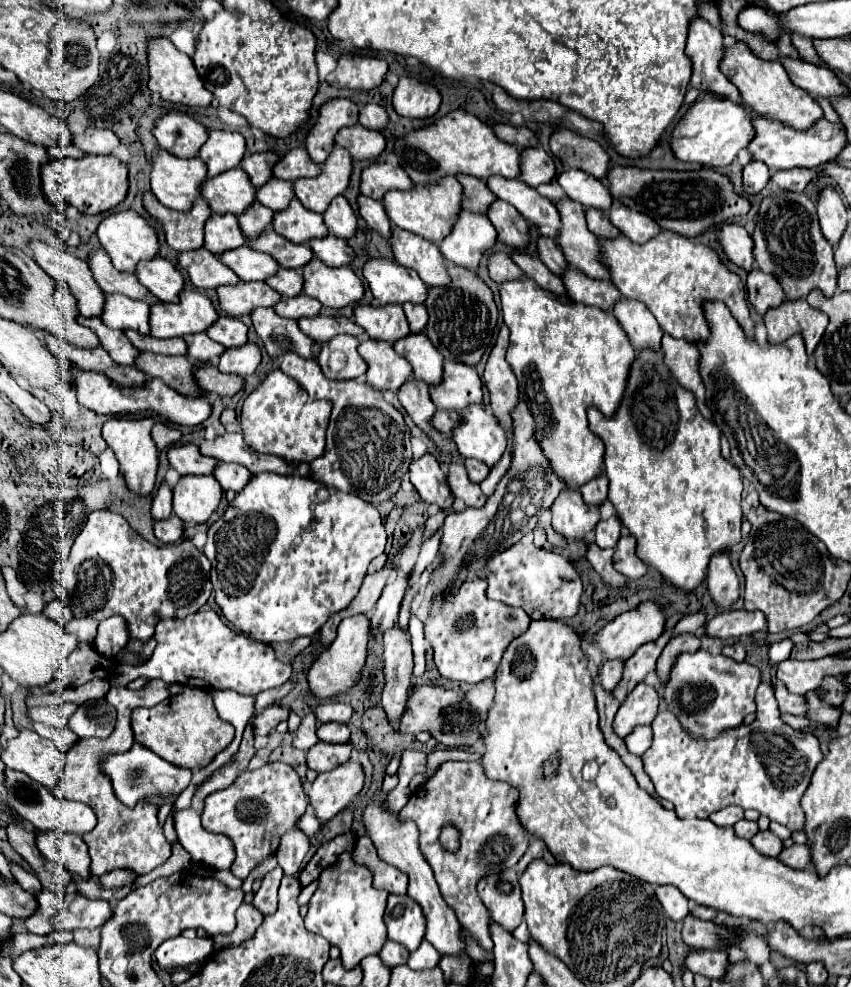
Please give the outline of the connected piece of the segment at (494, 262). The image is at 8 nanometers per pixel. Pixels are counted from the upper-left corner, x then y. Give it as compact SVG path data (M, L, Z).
M495 252L489 258L489 276L497 284L503 284L503 282L509 282L509 280L523 278L523 272L521 272L521 268L517 268L517 264L513 264L513 260L507 254Z

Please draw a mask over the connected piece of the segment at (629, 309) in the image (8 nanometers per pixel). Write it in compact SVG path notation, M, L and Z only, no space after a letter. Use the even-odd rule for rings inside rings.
M623 298L619 304L615 304L613 316L623 326L625 334L635 350L661 346L663 330L659 328L657 320L653 318L653 314L647 310L645 304L637 302L637 300Z

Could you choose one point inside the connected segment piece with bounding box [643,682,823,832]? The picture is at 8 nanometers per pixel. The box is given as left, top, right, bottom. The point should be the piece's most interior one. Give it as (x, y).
(766, 765)

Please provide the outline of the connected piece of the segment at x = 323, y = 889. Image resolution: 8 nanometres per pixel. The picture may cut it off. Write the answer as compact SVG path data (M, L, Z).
M351 852L343 854L335 866L329 866L319 876L319 888L309 900L309 910L305 916L305 928L313 934L323 936L331 946L341 950L343 968L353 970L365 956L379 954L387 942L387 928L383 922L383 912L387 904L385 890L375 890L371 884L371 870L355 864Z

